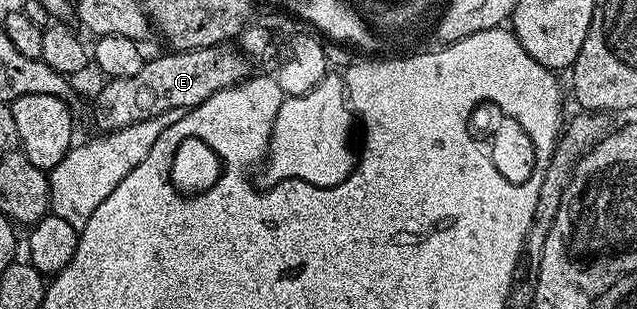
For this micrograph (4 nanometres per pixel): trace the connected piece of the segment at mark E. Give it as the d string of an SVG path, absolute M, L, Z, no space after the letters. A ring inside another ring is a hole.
M234 45L201 47L195 51L174 51L170 55L147 58L140 73L103 82L94 99L94 123L98 131L119 131L128 125L148 121L165 111L199 107L208 97L229 87L236 87L251 78L252 63Z

